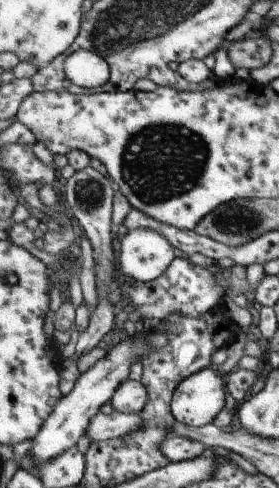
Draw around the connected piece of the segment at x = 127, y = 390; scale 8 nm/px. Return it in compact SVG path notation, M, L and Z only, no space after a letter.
M129 379L120 386L110 404L121 414L141 414L149 399L149 390L145 388L143 381Z

